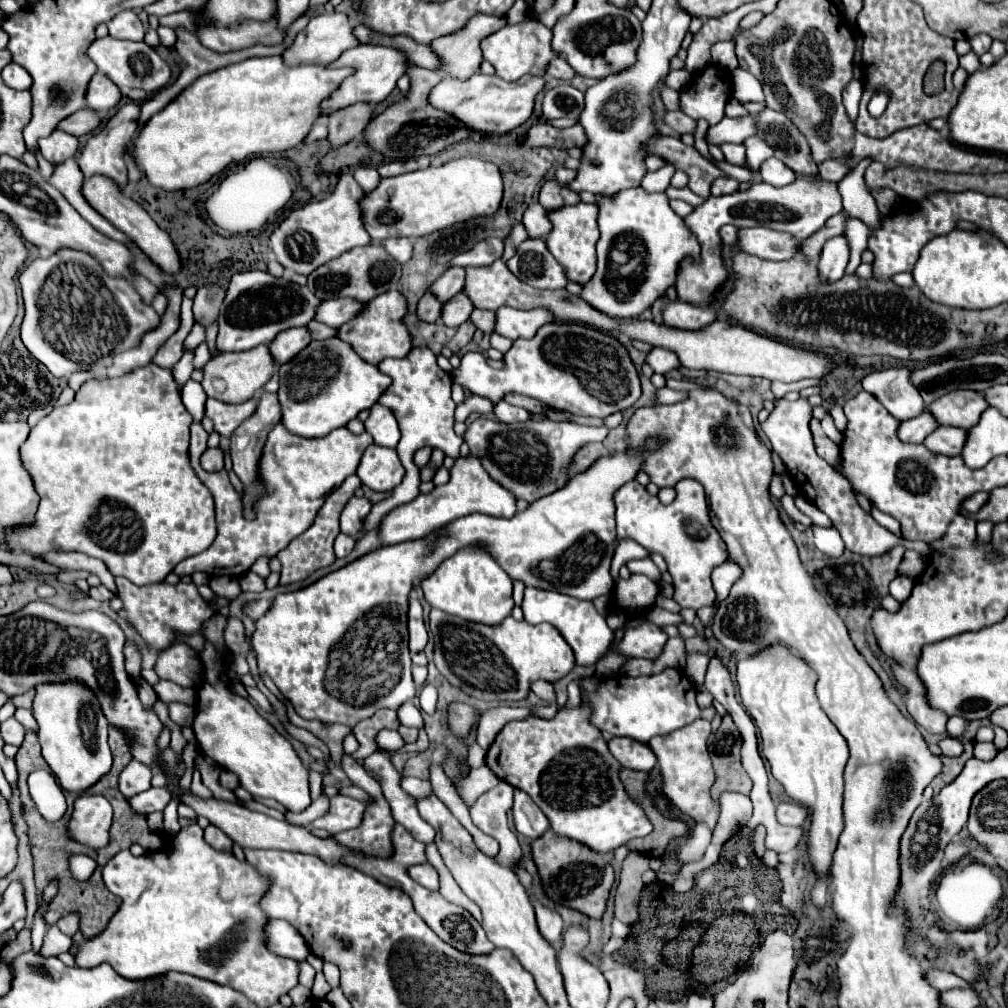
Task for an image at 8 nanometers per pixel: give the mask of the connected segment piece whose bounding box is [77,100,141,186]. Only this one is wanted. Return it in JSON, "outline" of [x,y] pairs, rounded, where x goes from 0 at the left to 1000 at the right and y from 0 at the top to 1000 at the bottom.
{"outline":[[[128,99],[124,105],[120,105],[116,109],[116,113],[106,119],[100,129],[96,133],[92,133],[84,145],[80,147],[80,153],[78,153],[78,165],[82,169],[84,175],[92,175],[92,173],[102,173],[102,175],[110,175],[116,183],[124,185],[126,183],[126,167],[124,167],[124,161],[122,161],[122,155],[124,155],[124,149],[126,149],[126,143],[130,141],[130,137],[134,135],[136,127],[138,127],[138,111],[140,111],[140,105],[138,101],[134,99]]]}

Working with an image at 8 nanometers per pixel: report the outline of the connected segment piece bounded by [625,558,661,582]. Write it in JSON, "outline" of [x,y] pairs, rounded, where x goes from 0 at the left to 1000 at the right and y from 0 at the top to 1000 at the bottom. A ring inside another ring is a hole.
{"outline":[[[640,554],[640,556],[624,556],[620,562],[622,562],[626,567],[642,569],[648,577],[654,577],[654,575],[656,575],[656,567],[654,567],[654,563],[648,560],[646,554]]]}

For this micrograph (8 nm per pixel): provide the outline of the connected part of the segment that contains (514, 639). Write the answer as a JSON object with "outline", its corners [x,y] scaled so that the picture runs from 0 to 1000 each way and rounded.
{"outline":[[[430,603],[426,609],[426,623],[432,635],[434,665],[443,671],[449,681],[455,681],[465,690],[481,696],[519,694],[529,677],[541,675],[553,679],[570,661],[566,641],[553,623],[541,617],[529,621],[505,611],[495,621],[481,621]]]}

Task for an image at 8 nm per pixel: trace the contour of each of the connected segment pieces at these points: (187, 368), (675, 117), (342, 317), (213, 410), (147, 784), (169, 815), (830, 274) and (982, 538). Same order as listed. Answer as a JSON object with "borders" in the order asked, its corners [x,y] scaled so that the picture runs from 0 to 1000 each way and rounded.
{"borders":[[[[186,345],[186,347],[182,347],[180,357],[172,363],[172,373],[174,373],[174,377],[176,377],[178,383],[182,383],[189,375],[189,369],[191,369],[191,353],[193,353],[193,349]]],[[[662,109],[660,115],[658,115],[658,119],[660,119],[662,125],[666,125],[668,129],[672,129],[674,133],[678,133],[678,131],[686,131],[688,133],[689,131],[689,119],[686,119],[678,111],[666,111],[666,109]]],[[[322,298],[313,306],[311,317],[324,321],[328,325],[336,325],[346,315],[350,315],[358,306],[360,306],[360,302],[356,302],[352,298]]],[[[205,395],[205,401],[203,401],[203,413],[211,419],[213,427],[221,433],[221,435],[227,435],[229,429],[245,415],[249,413],[249,409],[253,409],[255,405],[255,395],[249,395],[245,397],[243,401],[223,401],[223,399],[217,399],[217,397],[211,397],[211,395]]],[[[130,754],[118,770],[118,784],[122,790],[132,792],[134,788],[150,782],[150,772],[152,772],[152,766],[150,762],[146,762],[146,758],[138,754]]],[[[171,791],[170,795],[168,796],[164,804],[162,805],[163,824],[172,828],[176,827],[176,825],[178,825],[180,822],[180,819],[178,817],[178,810],[176,807],[177,798],[178,798],[177,792]]],[[[830,234],[830,236],[824,236],[816,250],[814,250],[814,256],[811,260],[811,268],[813,268],[813,278],[816,282],[826,282],[830,280],[836,270],[838,270],[838,264],[842,260],[842,244],[838,240],[836,234]]],[[[981,517],[970,518],[969,520],[969,540],[982,538],[986,520]]]]}

